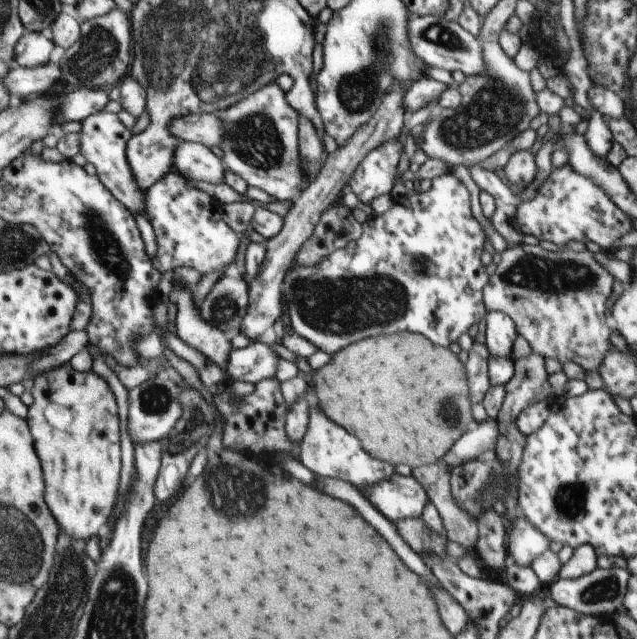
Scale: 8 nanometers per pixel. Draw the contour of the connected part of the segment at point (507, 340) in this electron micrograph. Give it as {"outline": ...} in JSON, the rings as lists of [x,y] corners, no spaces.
{"outline":[[[488,311],[483,320],[485,326],[485,344],[493,357],[511,359],[513,345],[518,332],[514,320],[501,311]]]}

